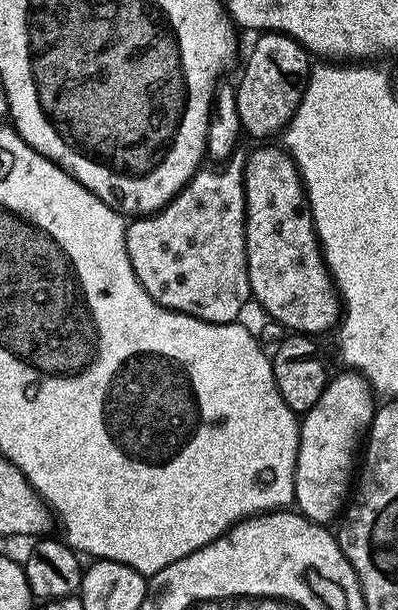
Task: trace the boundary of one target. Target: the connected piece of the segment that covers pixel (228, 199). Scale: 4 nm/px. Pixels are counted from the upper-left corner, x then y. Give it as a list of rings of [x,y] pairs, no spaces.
[[[236,152],[225,162],[221,163],[218,170],[199,169],[197,174],[193,174],[188,180],[188,184],[174,197],[163,210],[158,210],[154,214],[138,216],[127,225],[126,228],[126,251],[132,264],[132,272],[136,272],[136,280],[152,296],[156,304],[164,308],[174,310],[178,314],[187,314],[193,318],[199,318],[205,322],[236,322],[243,316],[242,309],[246,306],[246,301],[251,301],[250,277],[248,276],[248,260],[246,259],[246,160],[247,155],[242,152]]]

